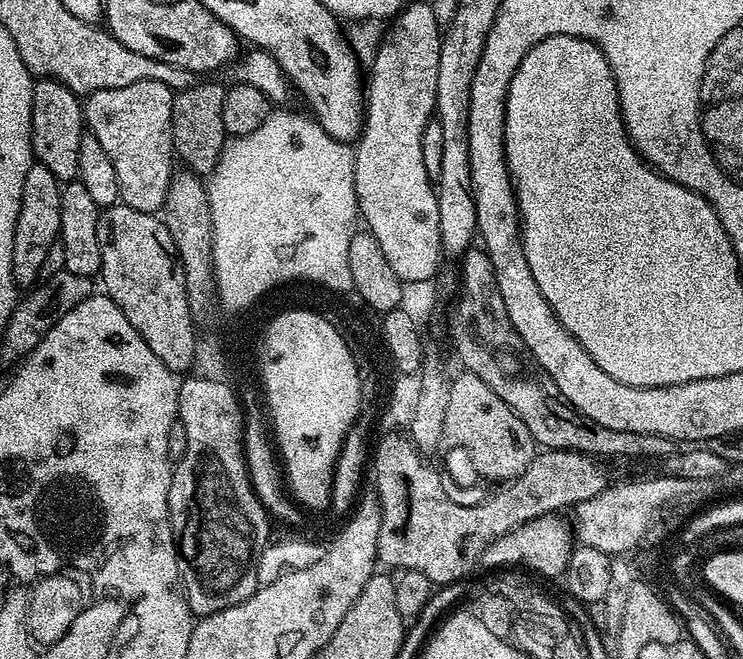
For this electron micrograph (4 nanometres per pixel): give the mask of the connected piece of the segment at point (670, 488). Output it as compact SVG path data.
M669 474L652 476L649 480L630 480L626 484L611 483L602 494L576 505L575 539L580 544L594 546L594 550L602 550L609 558L623 557L624 551L636 549L643 531L653 527L656 512L667 504L696 504L707 498L711 488L714 488L713 481L692 481Z

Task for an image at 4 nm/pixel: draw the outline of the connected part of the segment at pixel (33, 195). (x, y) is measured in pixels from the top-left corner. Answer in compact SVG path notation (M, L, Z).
M33 162L26 170L26 186L22 186L22 206L14 230L14 278L21 289L28 290L40 280L42 261L46 250L60 238L60 190L62 184L46 170L46 166Z

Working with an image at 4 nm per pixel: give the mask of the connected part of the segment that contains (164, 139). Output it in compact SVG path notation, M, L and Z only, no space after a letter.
M143 80L118 90L91 92L83 101L87 131L106 150L118 174L120 200L139 212L159 213L174 171L172 146L173 89L162 82Z

